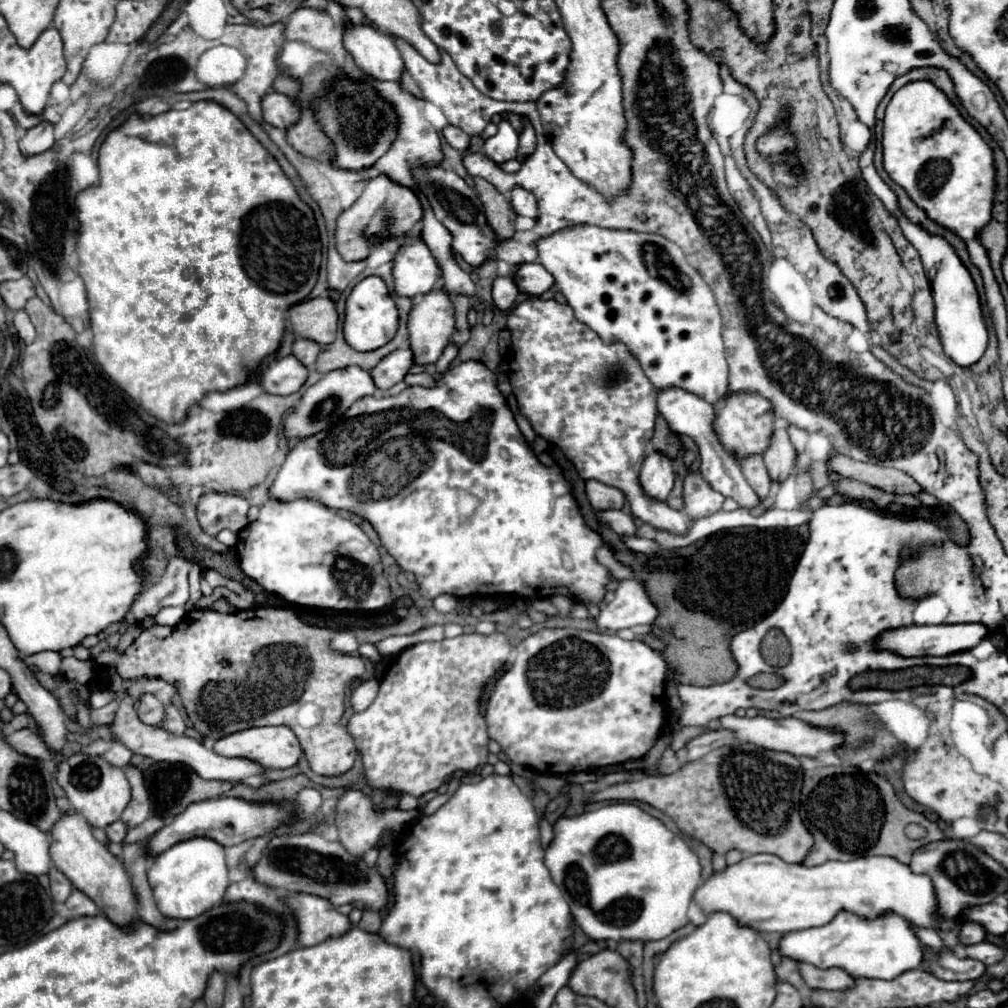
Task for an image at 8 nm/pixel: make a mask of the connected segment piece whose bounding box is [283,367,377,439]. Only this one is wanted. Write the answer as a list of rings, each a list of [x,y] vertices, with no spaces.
[[[345,367],[345,369],[335,369],[323,375],[315,385],[307,387],[303,393],[299,405],[287,415],[285,425],[283,425],[283,435],[287,439],[305,439],[311,437],[319,431],[325,431],[333,421],[337,421],[357,399],[365,395],[373,395],[377,387],[371,381],[371,375],[363,371],[361,367]]]

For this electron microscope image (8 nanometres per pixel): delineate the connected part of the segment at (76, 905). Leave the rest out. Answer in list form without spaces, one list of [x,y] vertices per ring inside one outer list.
[[[73,889],[71,897],[69,897],[69,901],[65,901],[65,905],[67,905],[69,911],[73,911],[73,917],[97,915],[97,913],[99,913],[97,905],[95,905],[89,897],[85,897],[85,893],[81,893],[81,891],[77,891],[77,889]]]

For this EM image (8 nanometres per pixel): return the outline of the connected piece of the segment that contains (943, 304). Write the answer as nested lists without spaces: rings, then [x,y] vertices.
[[[863,153],[861,159],[859,159],[859,167],[861,167],[861,177],[865,179],[865,183],[871,189],[871,193],[883,201],[885,209],[897,219],[905,239],[921,255],[923,269],[929,279],[929,283],[931,283],[931,295],[933,295],[933,303],[935,303],[937,333],[939,333],[939,341],[941,341],[941,347],[943,347],[945,355],[951,357],[953,363],[957,363],[959,367],[975,365],[983,357],[989,337],[987,337],[987,327],[985,327],[983,315],[981,315],[979,295],[977,295],[977,289],[975,289],[975,283],[973,283],[969,271],[965,269],[965,265],[957,257],[955,249],[947,243],[946,239],[933,237],[927,231],[923,231],[919,225],[913,225],[913,223],[907,221],[907,217],[897,207],[897,195],[877,175],[877,171],[873,167],[873,153]]]

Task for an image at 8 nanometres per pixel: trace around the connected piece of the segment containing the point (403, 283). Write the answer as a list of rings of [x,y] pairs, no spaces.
[[[423,239],[413,245],[403,245],[393,259],[395,293],[401,297],[425,295],[443,287],[443,278],[437,259],[431,255]]]

